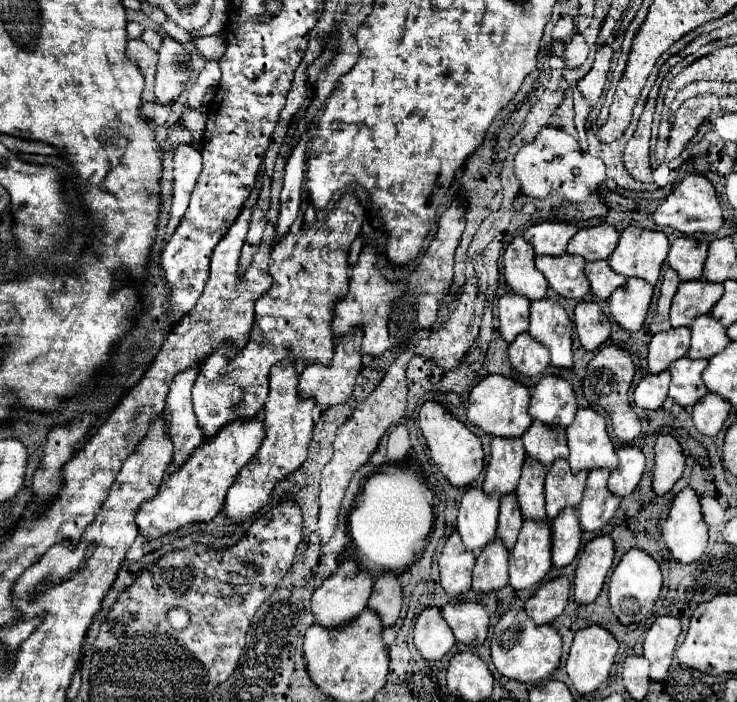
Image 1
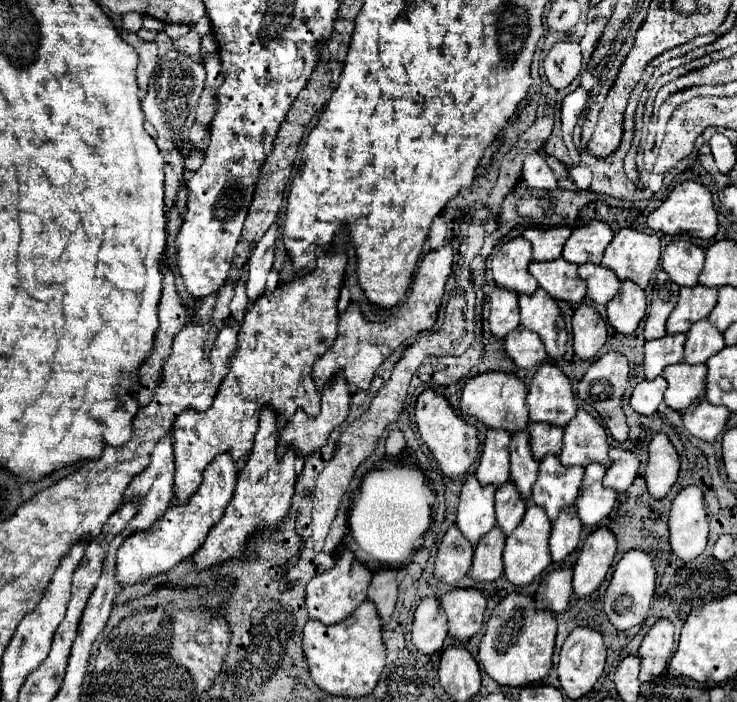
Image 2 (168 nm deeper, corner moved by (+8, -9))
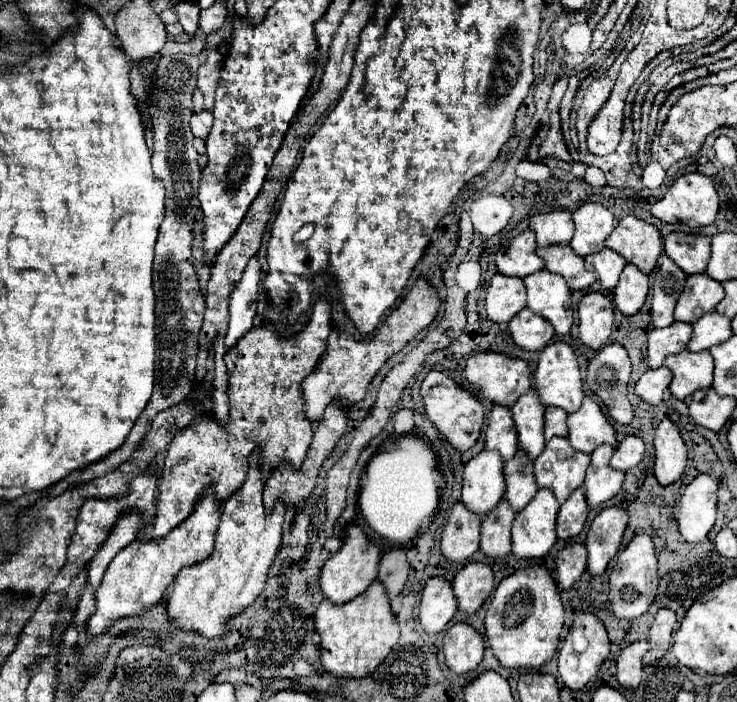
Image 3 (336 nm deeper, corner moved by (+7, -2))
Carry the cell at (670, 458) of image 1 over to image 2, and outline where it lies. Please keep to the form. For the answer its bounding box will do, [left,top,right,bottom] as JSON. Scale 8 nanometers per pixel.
[646,434,680,498]

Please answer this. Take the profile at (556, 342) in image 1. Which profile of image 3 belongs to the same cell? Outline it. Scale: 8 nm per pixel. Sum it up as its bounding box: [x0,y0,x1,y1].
[523,269,573,335]

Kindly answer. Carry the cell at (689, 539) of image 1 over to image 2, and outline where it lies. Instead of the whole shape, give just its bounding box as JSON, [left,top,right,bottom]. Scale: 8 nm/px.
[668,486,708,562]

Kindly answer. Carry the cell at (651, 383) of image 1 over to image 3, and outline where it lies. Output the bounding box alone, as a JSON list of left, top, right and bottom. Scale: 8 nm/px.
[635,367,673,405]

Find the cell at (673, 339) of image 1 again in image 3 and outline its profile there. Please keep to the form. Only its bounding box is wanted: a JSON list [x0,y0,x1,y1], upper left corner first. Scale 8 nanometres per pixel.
[649,323,691,369]

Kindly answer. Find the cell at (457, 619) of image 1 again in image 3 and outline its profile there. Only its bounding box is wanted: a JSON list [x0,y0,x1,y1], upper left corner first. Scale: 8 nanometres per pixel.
[453,563,493,613]

